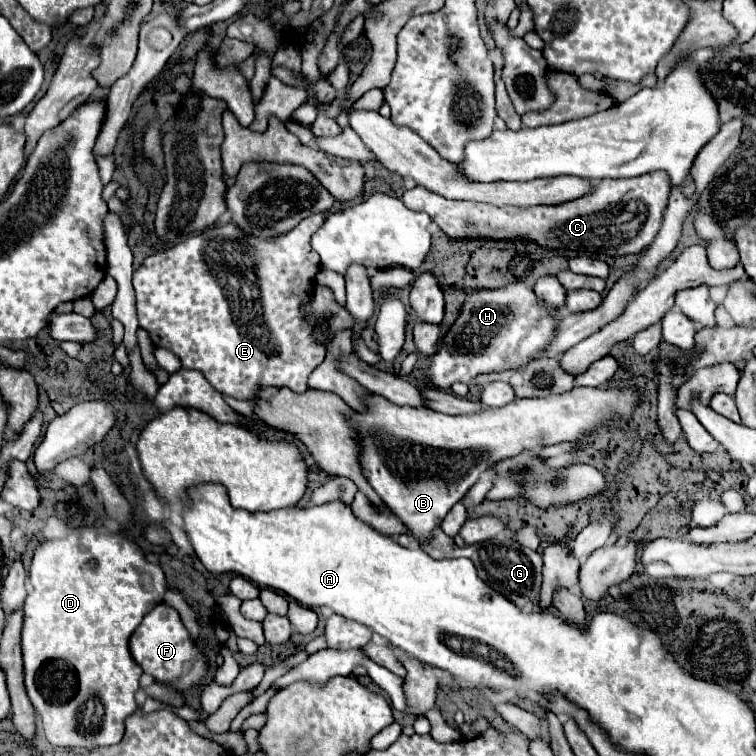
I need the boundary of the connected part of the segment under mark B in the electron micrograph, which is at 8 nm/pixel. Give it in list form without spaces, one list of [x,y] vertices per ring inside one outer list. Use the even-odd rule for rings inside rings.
[[[634,384],[628,386],[606,386],[606,388],[584,388],[574,386],[572,390],[546,398],[528,398],[516,400],[508,406],[486,410],[474,416],[448,416],[434,410],[396,406],[384,400],[378,394],[372,394],[368,400],[368,412],[352,416],[354,428],[362,438],[362,468],[372,488],[384,500],[392,514],[396,514],[408,532],[420,544],[428,544],[432,532],[442,524],[450,508],[464,498],[470,486],[480,478],[480,474],[494,462],[520,454],[522,450],[536,450],[550,444],[560,444],[568,440],[580,440],[584,434],[594,432],[596,428],[610,428],[614,422],[628,424],[634,416],[634,410],[642,402],[642,390]]]

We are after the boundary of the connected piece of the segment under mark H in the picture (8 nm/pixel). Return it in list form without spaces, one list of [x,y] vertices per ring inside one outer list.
[[[514,280],[500,288],[476,288],[470,294],[466,294],[466,300],[462,304],[462,310],[456,318],[456,322],[450,326],[446,336],[442,338],[440,350],[430,358],[428,366],[428,382],[436,390],[448,390],[454,382],[470,384],[478,374],[492,374],[492,372],[506,372],[524,368],[528,362],[540,358],[544,350],[550,346],[558,332],[560,314],[540,300],[536,292],[522,280]]]

